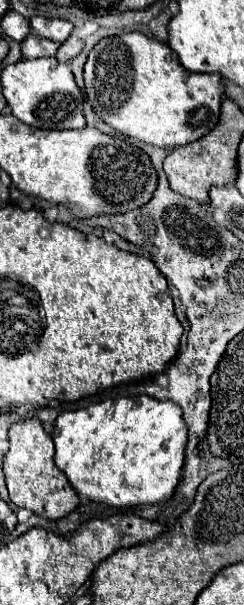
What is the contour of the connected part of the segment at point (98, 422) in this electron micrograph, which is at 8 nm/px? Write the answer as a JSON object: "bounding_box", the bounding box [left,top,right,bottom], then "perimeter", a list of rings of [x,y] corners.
{"bounding_box":[52,394,188,508],"perimeter":[[[140,394],[134,398],[96,402],[82,410],[62,412],[54,422],[52,440],[56,448],[54,462],[68,476],[72,488],[78,494],[90,498],[92,502],[102,502],[114,508],[128,508],[140,504],[156,504],[174,494],[184,466],[188,428],[178,404]]]}

